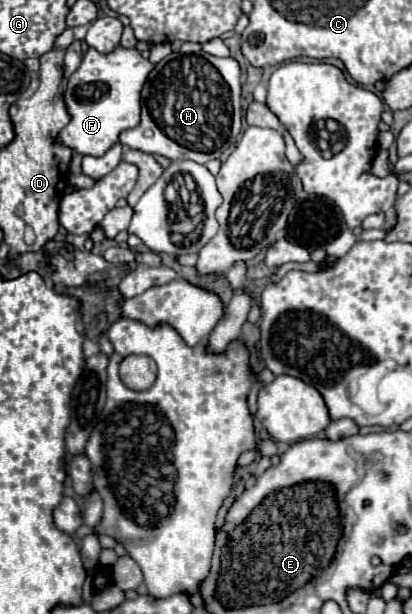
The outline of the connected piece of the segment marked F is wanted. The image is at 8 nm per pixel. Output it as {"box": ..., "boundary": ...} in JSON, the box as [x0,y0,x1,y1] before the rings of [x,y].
{"box":[55,45,151,155],"boundary":[[[119,45],[111,53],[99,53],[89,47],[83,53],[79,69],[67,81],[63,99],[71,121],[57,133],[55,141],[81,155],[103,155],[111,145],[119,141],[121,131],[139,125],[141,89],[151,67],[151,61],[145,59],[137,49]]]}

